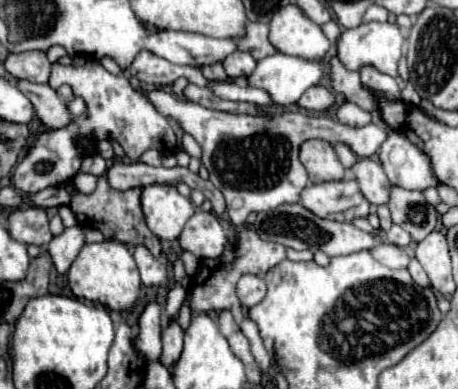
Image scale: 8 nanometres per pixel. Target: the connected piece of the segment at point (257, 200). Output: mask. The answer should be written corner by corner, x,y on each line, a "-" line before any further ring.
161,89
151,91
149,101
159,113
169,115
179,127
201,145
201,163
209,171
209,181
225,195
227,213
235,227
245,225
251,211
269,211
283,203
299,203
303,187
309,185
307,171
299,161
299,147
307,139
325,139
329,143
347,143
359,157
373,157
387,133
369,123
363,127
343,125
323,115
305,115
301,111
285,111
281,115
243,115
207,109
197,103
183,103

